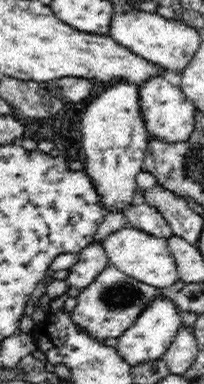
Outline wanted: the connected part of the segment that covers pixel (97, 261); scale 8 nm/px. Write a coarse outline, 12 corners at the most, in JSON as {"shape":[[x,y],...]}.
{"shape":[[103,241],[87,244],[66,280],[85,288],[107,266]]}

